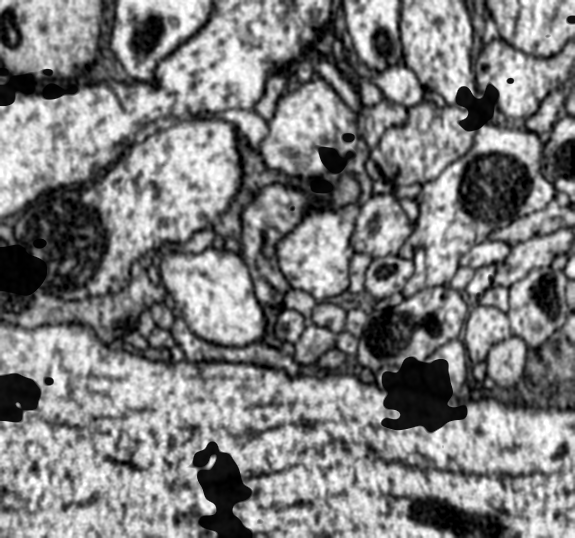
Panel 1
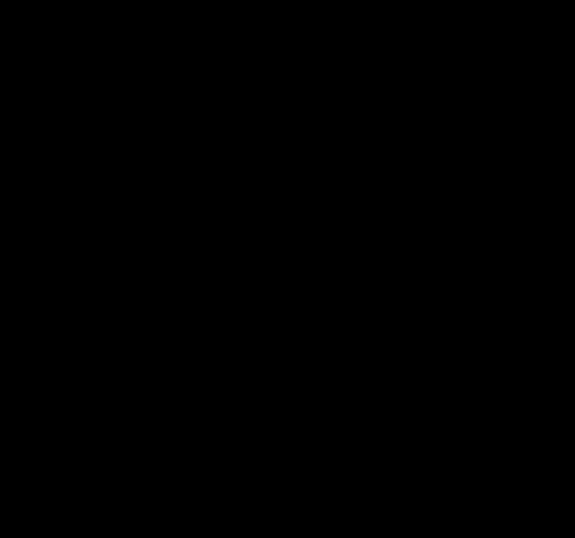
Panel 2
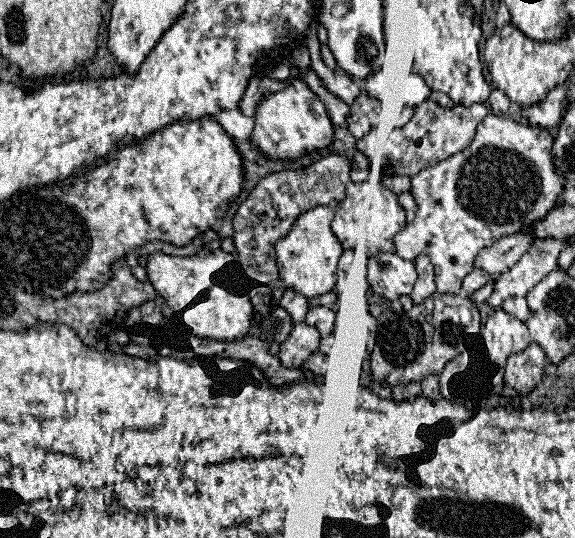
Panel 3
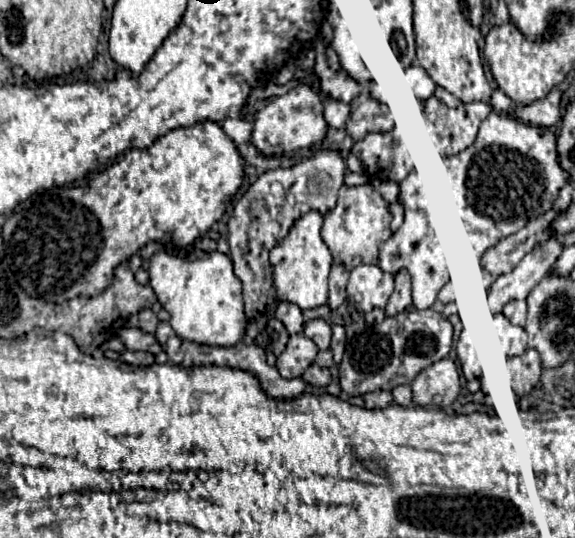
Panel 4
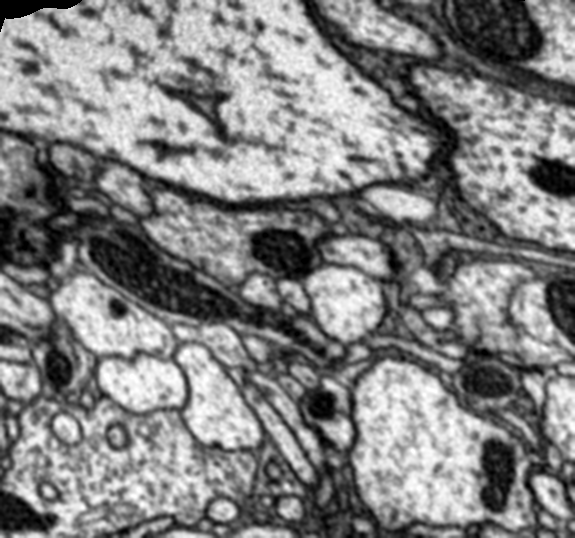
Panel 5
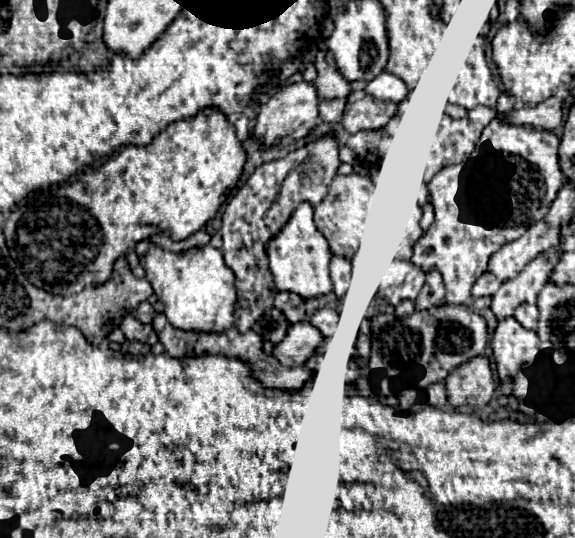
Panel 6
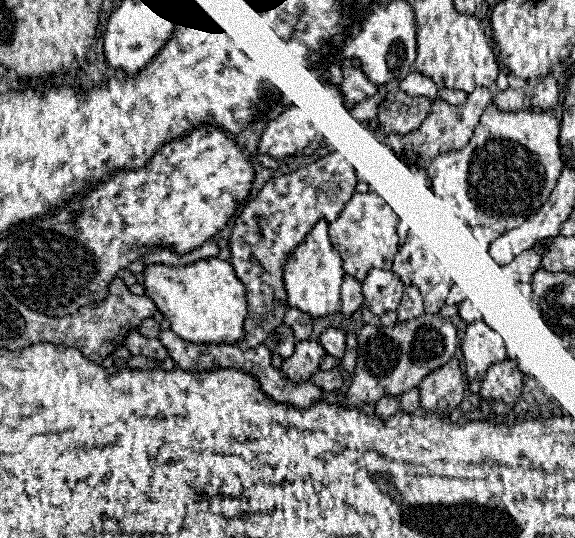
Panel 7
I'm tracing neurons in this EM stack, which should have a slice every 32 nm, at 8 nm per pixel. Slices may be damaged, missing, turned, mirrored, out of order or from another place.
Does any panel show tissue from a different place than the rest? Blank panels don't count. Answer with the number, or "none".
5

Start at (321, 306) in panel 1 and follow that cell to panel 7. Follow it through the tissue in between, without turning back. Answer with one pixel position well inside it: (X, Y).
(334, 339)

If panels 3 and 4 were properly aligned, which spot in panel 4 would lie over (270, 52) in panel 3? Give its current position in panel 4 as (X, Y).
(274, 58)

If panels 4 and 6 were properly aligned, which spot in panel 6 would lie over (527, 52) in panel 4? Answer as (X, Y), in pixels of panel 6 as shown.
(535, 53)

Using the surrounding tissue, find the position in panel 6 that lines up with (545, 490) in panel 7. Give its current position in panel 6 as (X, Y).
(572, 492)

